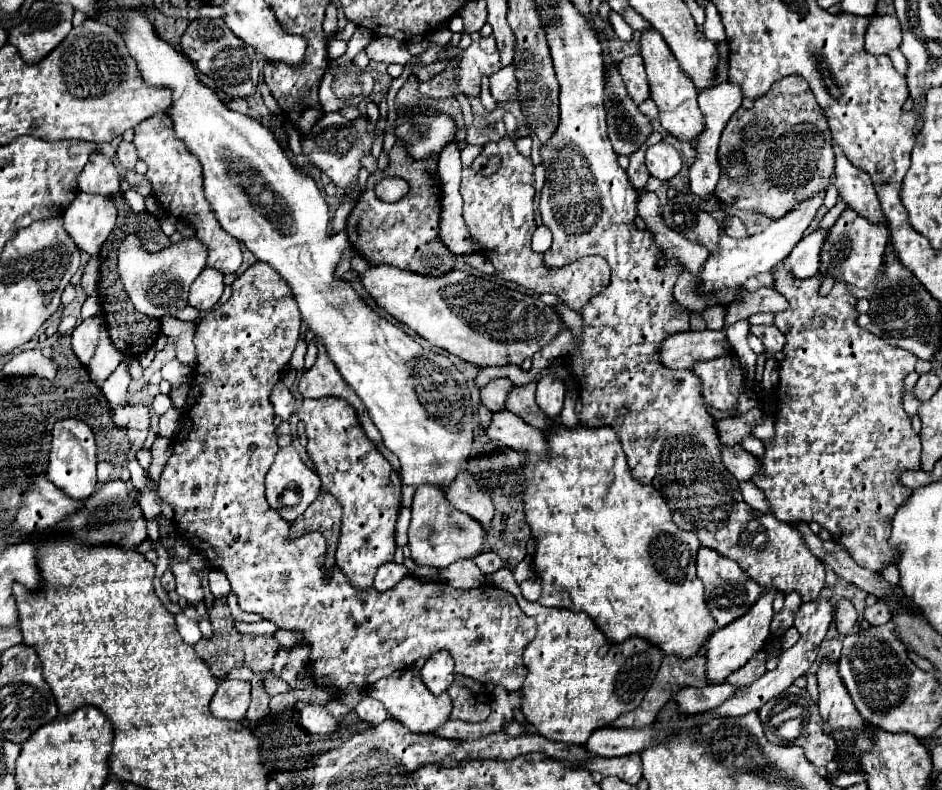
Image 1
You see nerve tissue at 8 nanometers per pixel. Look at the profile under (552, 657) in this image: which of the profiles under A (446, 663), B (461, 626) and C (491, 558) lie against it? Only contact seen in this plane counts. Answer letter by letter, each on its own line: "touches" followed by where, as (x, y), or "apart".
A: apart
B: touches (527, 616)
C: touches (495, 571)

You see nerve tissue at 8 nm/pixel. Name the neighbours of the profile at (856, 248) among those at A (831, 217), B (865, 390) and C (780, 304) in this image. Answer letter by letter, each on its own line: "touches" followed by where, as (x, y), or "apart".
A: touches (837, 219)
B: touches (843, 280)
C: apart

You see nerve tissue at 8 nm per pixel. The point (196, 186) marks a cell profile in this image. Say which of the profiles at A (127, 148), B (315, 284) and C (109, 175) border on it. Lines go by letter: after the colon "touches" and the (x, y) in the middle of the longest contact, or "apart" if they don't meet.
A: touches (135, 150)
B: touches (203, 182)
C: apart

